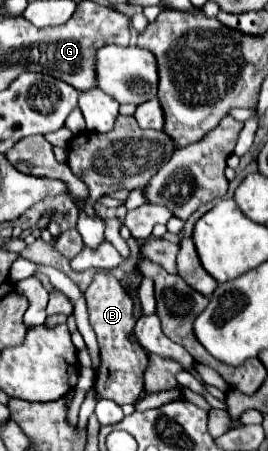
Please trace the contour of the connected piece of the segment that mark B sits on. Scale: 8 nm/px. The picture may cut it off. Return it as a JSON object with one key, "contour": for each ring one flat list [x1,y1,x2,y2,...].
{"contour":[[95,275,93,283,85,291,85,299,89,309,89,321,97,333,97,341,101,347,101,367,95,377,97,395,113,399,119,405,135,403,143,389,147,353,143,351,143,347,129,341,129,333,133,331,137,321,133,315,133,301,113,275]]}

